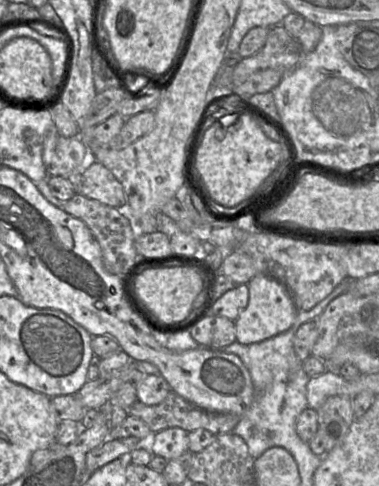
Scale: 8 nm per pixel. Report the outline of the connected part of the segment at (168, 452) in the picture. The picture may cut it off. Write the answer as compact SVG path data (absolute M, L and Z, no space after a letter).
M179 427L156 432L149 441L149 449L167 461L177 459L189 451L188 432Z

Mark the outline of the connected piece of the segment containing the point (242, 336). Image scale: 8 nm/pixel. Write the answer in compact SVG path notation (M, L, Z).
M256 274L247 285L248 304L235 320L236 341L243 345L250 345L289 330L296 319L298 309L285 286L263 274Z

